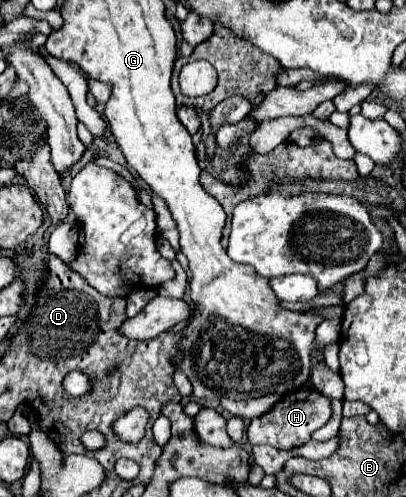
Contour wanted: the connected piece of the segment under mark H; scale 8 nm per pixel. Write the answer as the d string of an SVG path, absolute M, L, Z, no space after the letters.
M297 389L291 391L287 395L283 395L283 399L265 415L251 419L249 427L247 427L247 437L251 445L271 445L275 449L297 449L303 443L307 443L311 439L311 433L321 429L331 417L331 407L329 407L329 399L323 397L323 393L319 393L317 389Z

